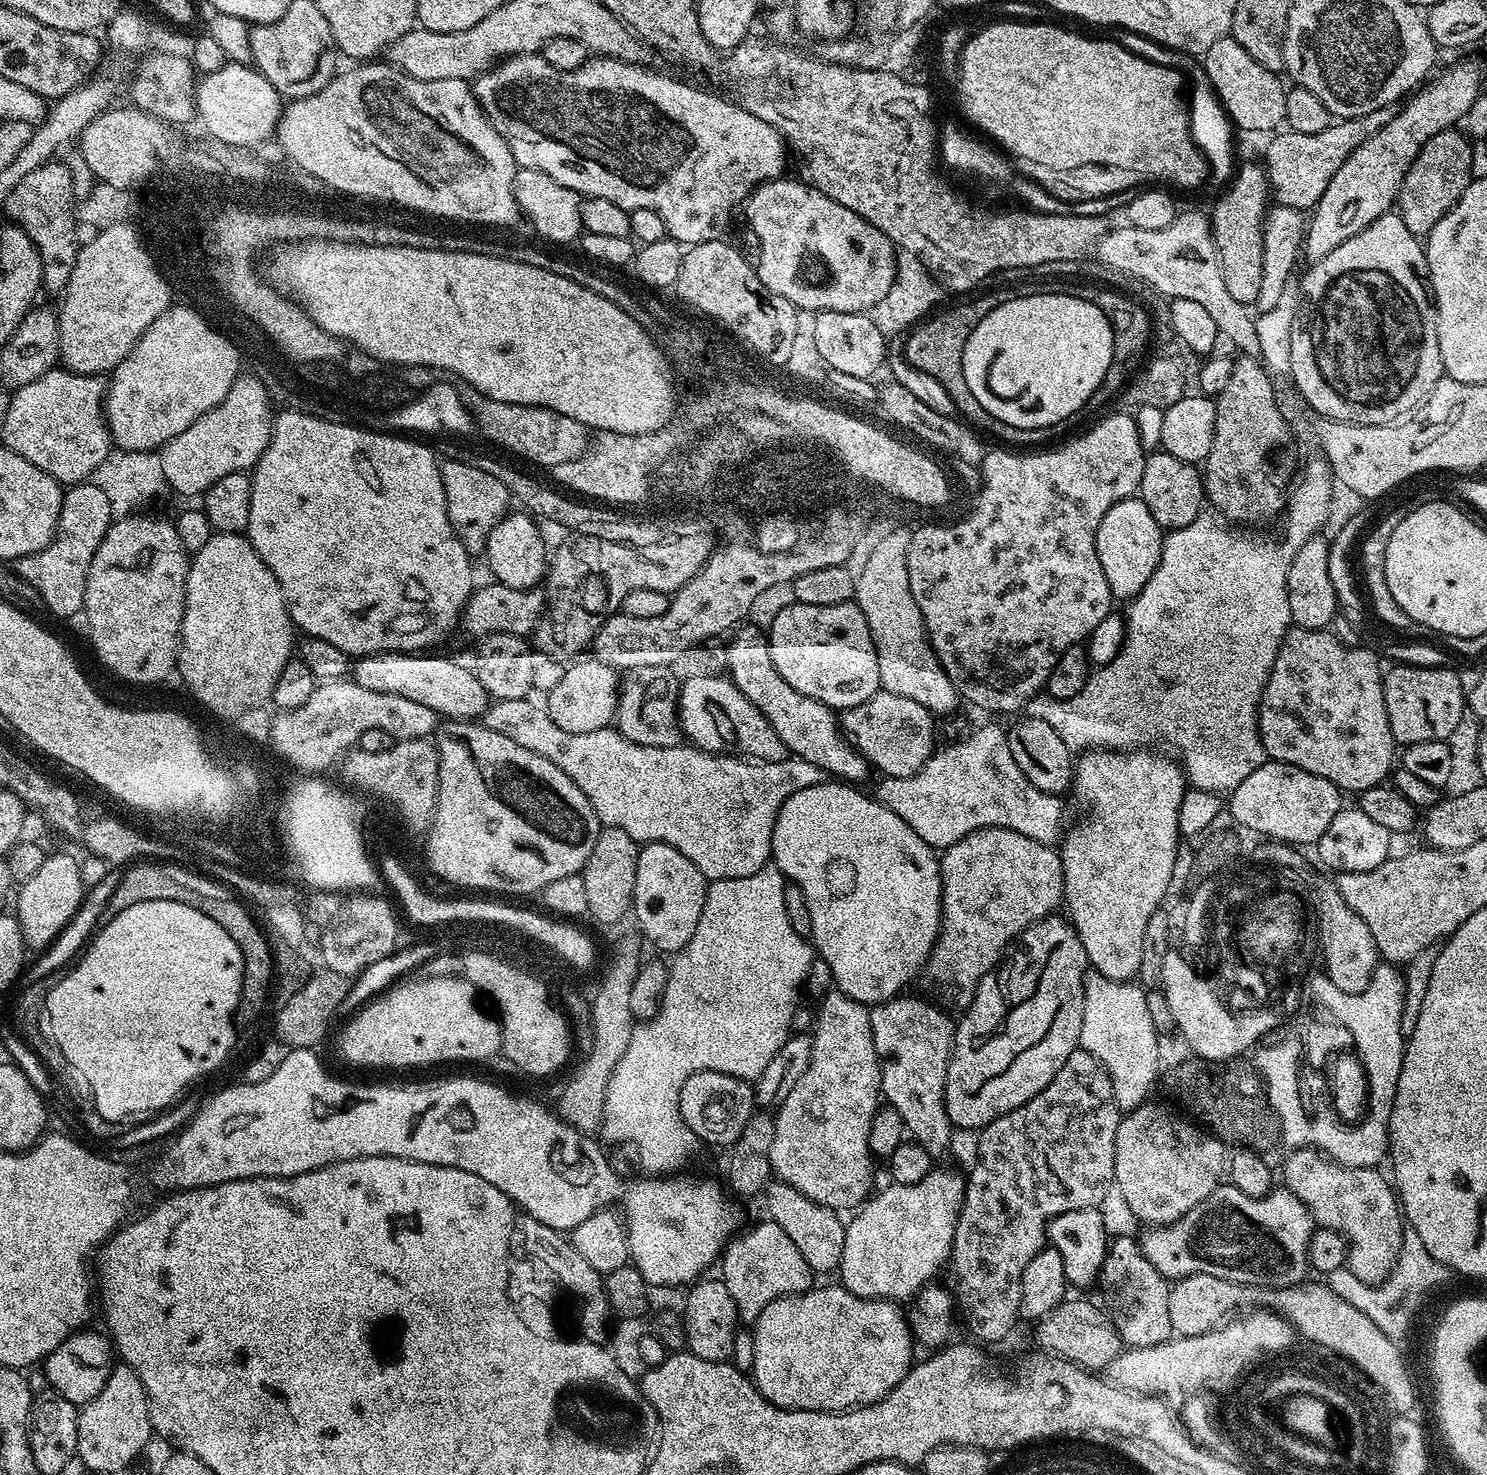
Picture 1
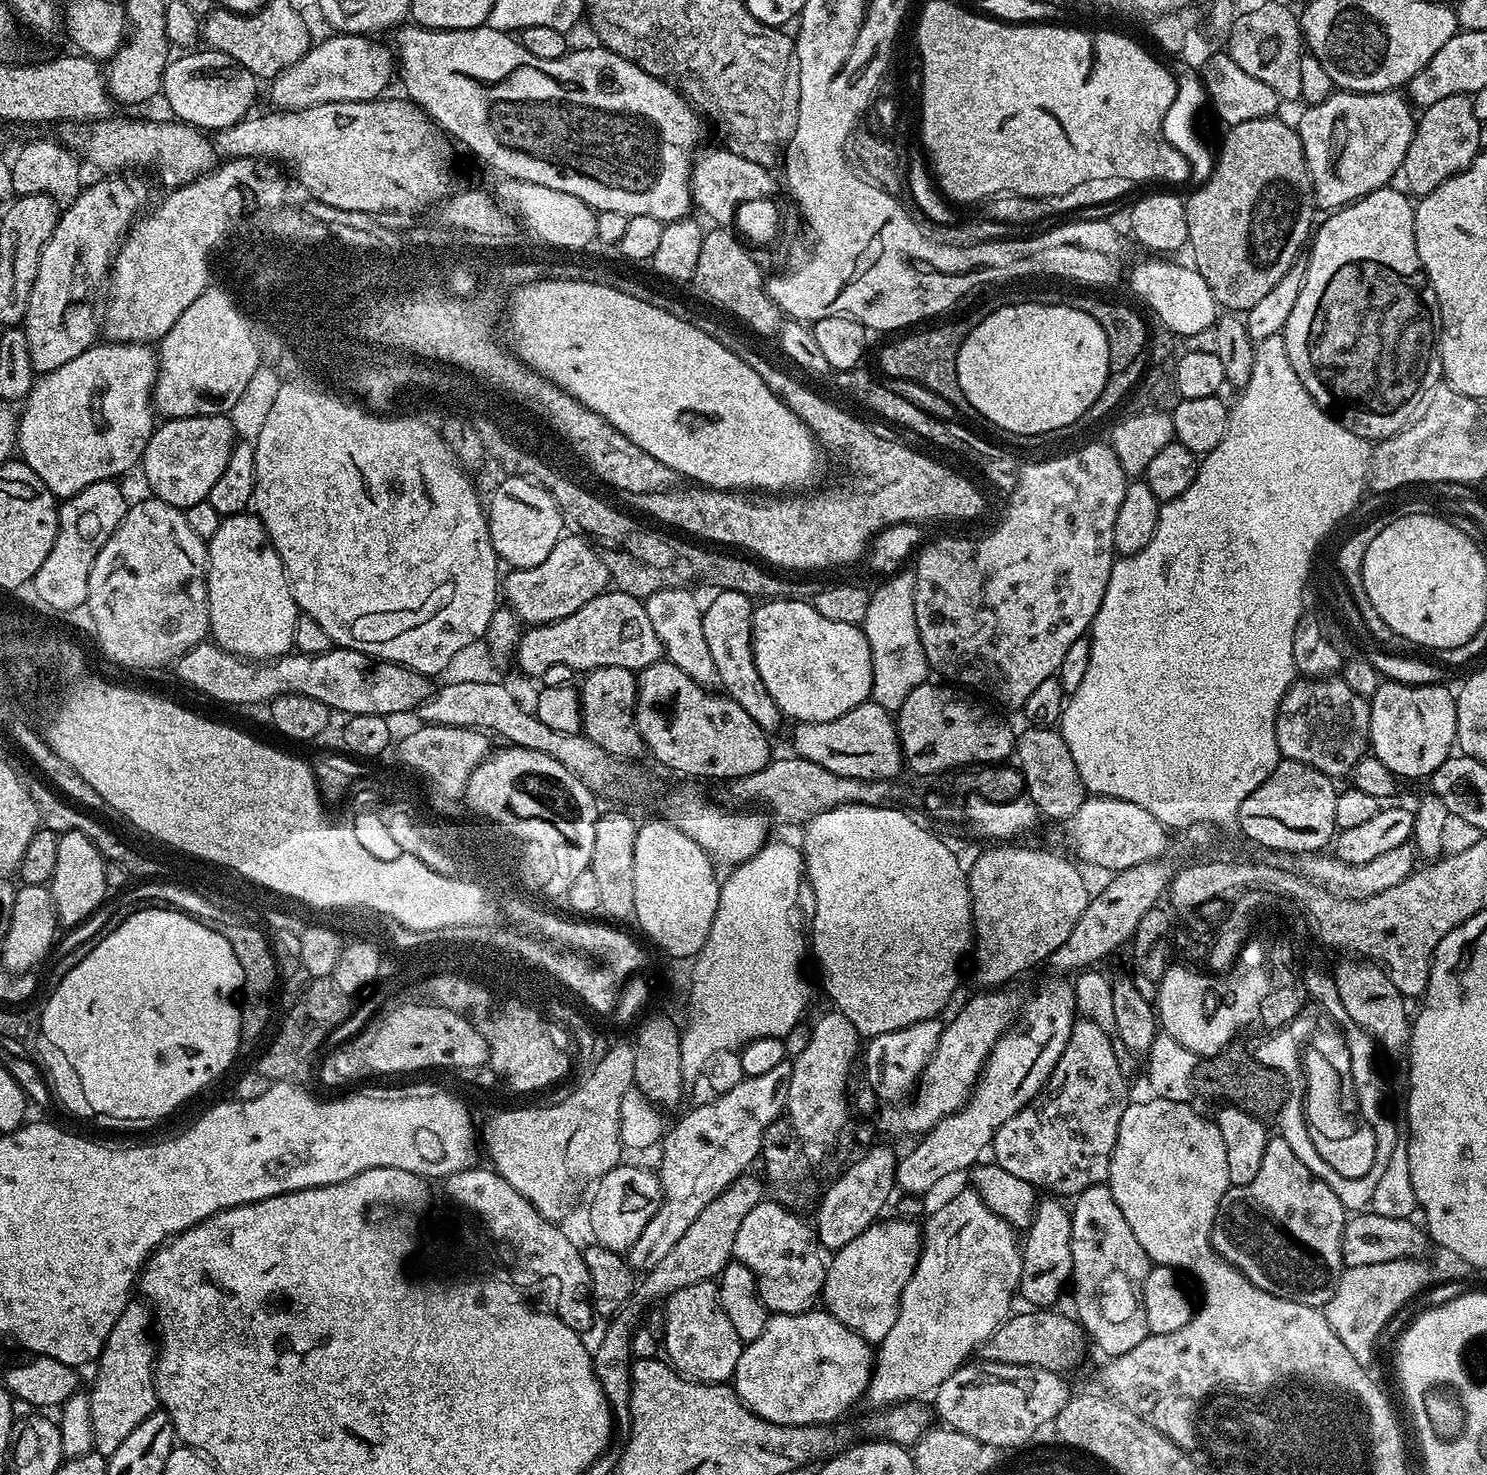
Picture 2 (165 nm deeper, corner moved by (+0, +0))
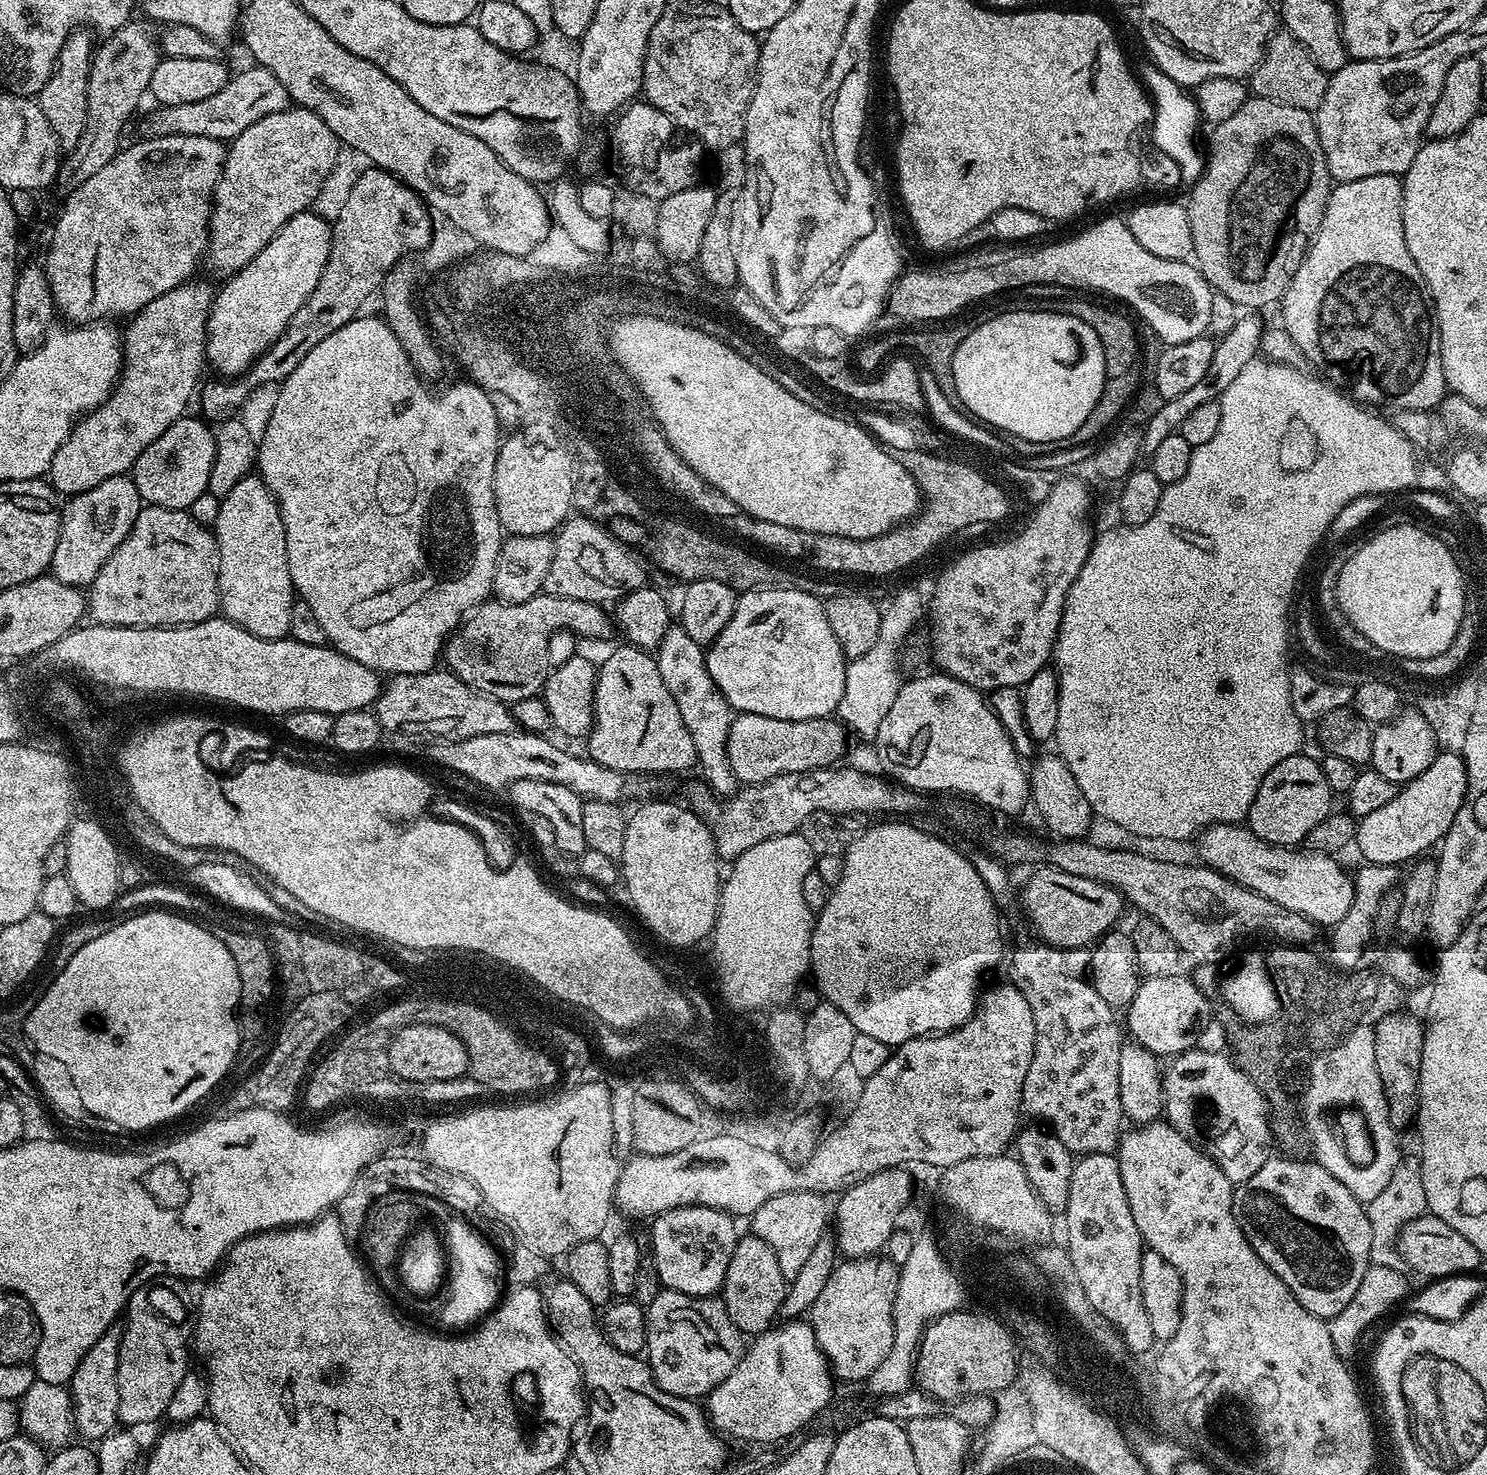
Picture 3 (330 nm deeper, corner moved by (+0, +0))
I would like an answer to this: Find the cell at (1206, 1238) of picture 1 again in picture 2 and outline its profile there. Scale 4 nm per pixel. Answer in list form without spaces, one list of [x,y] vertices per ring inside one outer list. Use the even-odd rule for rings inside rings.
[[[1276,1134],[1262,1154],[1258,1178],[1229,1187],[1222,1198],[1212,1227],[1212,1245],[1258,1290],[1323,1309],[1334,1297],[1346,1269],[1342,1258],[1345,1223],[1346,1209],[1338,1194],[1306,1170],[1286,1138]]]

